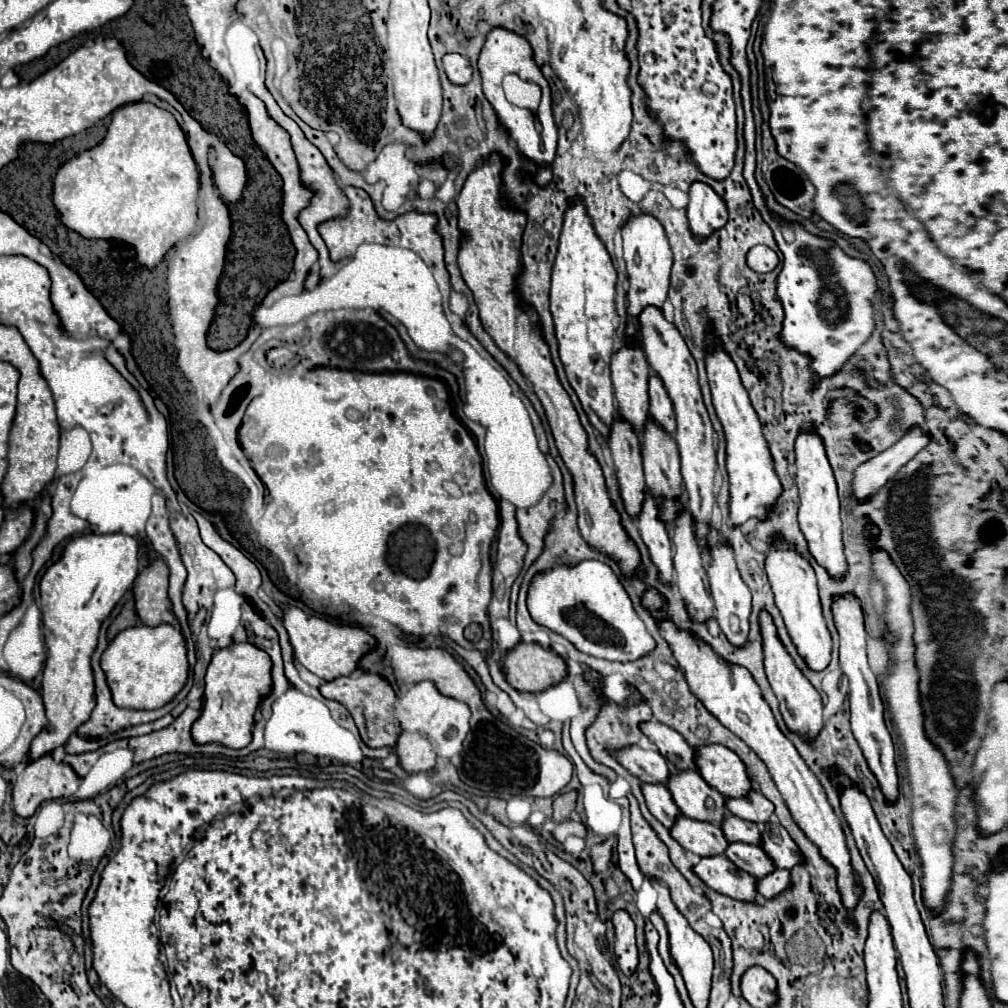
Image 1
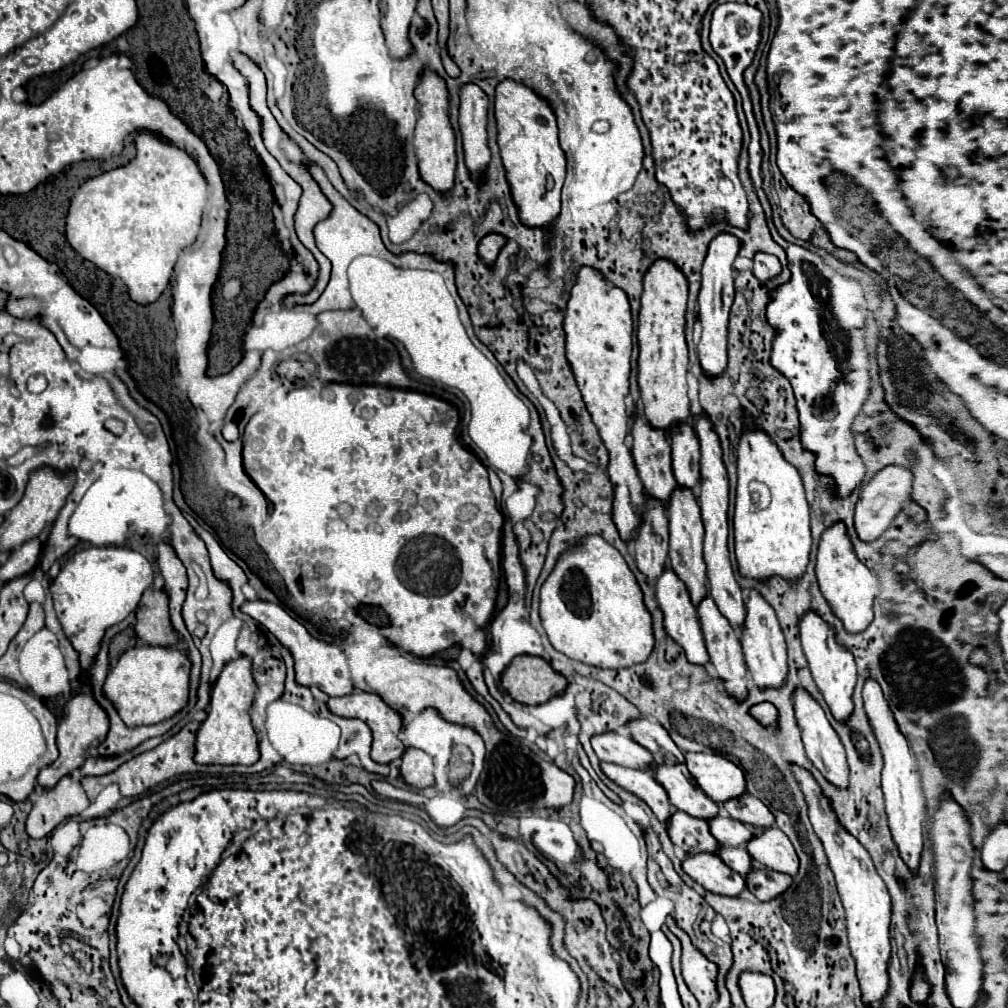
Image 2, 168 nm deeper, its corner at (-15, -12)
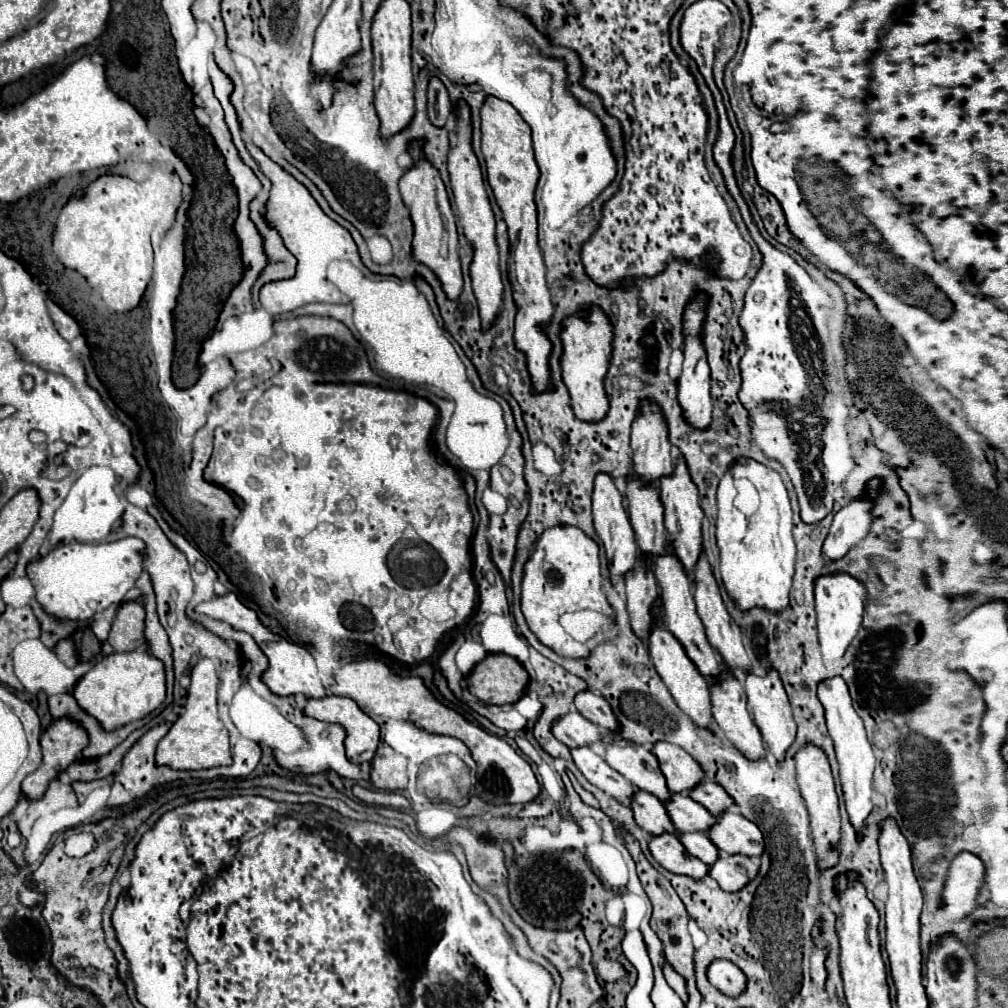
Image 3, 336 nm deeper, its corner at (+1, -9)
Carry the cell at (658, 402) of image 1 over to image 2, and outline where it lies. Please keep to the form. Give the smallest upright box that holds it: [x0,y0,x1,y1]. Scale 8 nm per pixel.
[670,424,700,490]

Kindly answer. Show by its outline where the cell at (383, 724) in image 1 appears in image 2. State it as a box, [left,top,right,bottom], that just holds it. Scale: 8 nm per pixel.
[328,692,404,764]

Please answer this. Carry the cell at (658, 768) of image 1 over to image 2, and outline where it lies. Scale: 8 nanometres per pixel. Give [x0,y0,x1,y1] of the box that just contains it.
[590,732,654,770]

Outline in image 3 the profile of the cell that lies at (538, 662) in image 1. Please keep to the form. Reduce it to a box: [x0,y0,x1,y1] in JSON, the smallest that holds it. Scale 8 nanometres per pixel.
[468,655,530,705]

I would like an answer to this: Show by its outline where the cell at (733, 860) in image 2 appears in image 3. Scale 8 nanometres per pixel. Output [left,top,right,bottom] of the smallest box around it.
[680,833,720,865]

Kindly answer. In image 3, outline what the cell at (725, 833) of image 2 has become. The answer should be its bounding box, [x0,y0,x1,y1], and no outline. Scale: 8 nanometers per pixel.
[666,793,716,833]

